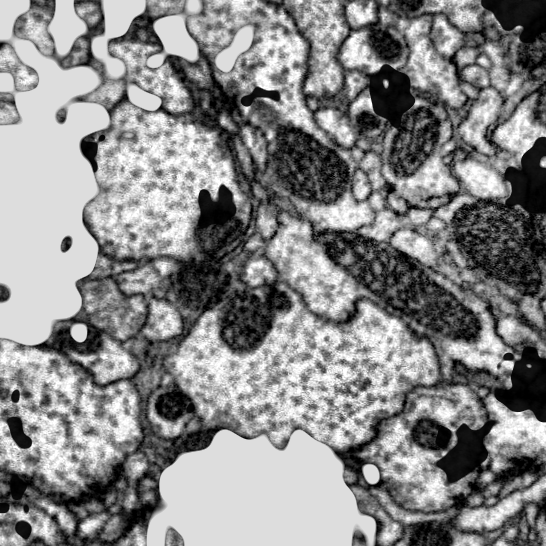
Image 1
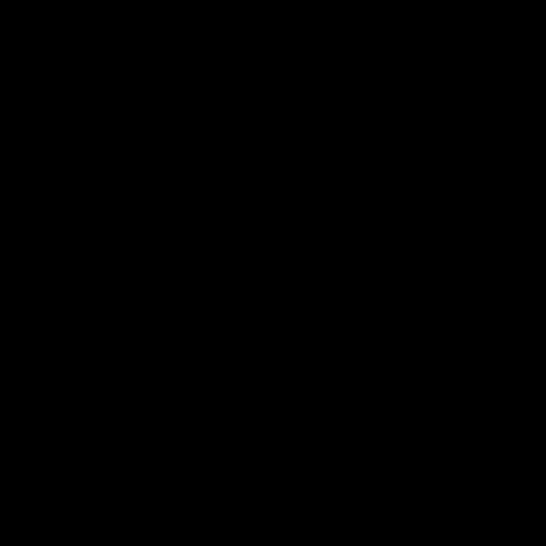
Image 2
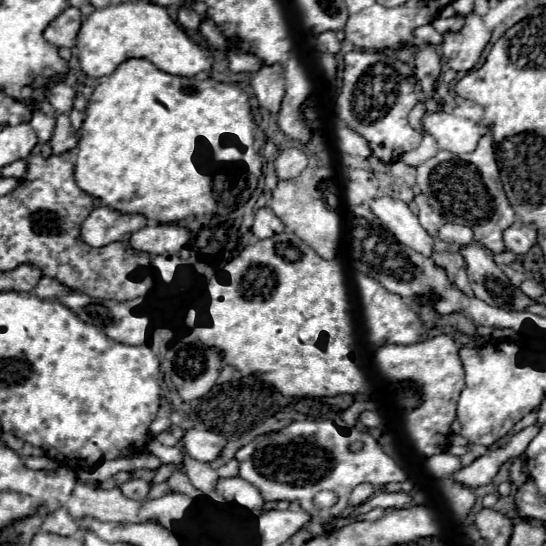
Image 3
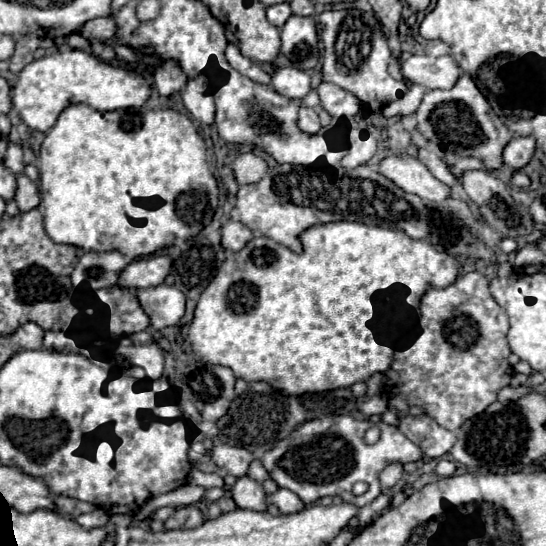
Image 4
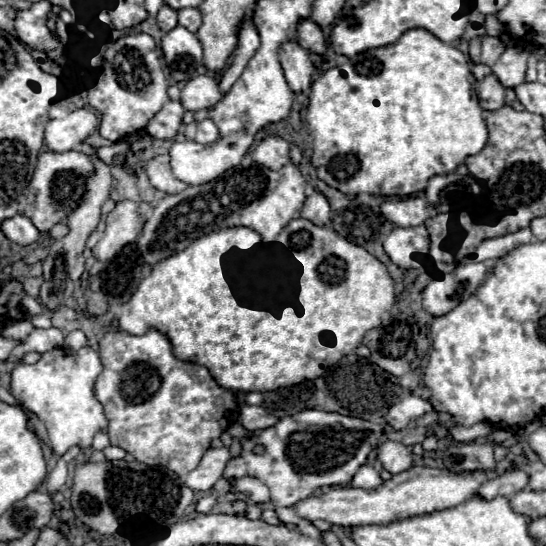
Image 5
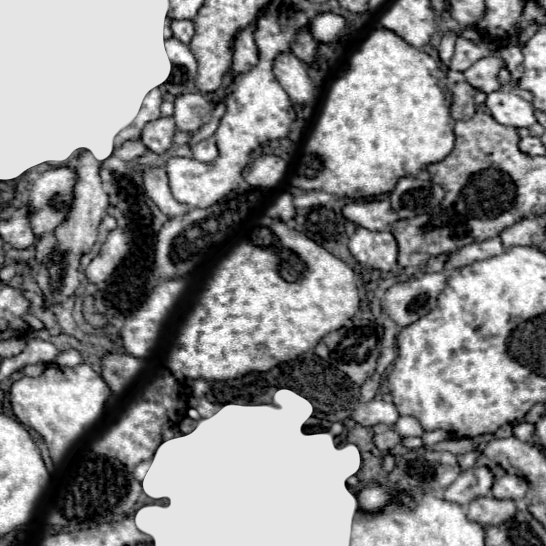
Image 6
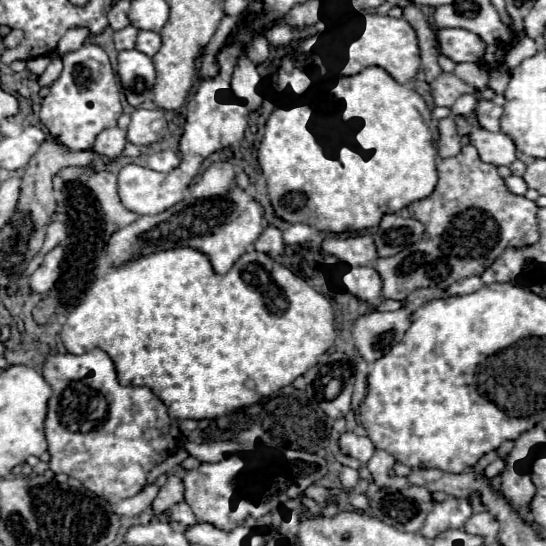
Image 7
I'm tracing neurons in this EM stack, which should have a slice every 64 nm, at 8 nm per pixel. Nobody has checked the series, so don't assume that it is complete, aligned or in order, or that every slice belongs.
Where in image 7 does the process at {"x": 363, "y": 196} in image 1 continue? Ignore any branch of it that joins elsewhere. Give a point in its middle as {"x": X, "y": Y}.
{"x": 164, "y": 161}

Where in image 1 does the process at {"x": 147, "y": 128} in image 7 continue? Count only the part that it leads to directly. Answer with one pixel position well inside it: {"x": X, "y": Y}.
{"x": 333, "y": 122}

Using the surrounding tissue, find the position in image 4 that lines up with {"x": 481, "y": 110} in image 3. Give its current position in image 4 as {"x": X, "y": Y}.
{"x": 450, "y": 49}

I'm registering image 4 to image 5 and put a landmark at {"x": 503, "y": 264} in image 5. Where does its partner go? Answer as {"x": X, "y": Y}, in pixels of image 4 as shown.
{"x": 79, "y": 353}

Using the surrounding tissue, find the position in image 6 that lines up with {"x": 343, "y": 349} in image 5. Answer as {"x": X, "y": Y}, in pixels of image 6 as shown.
{"x": 301, "y": 350}

